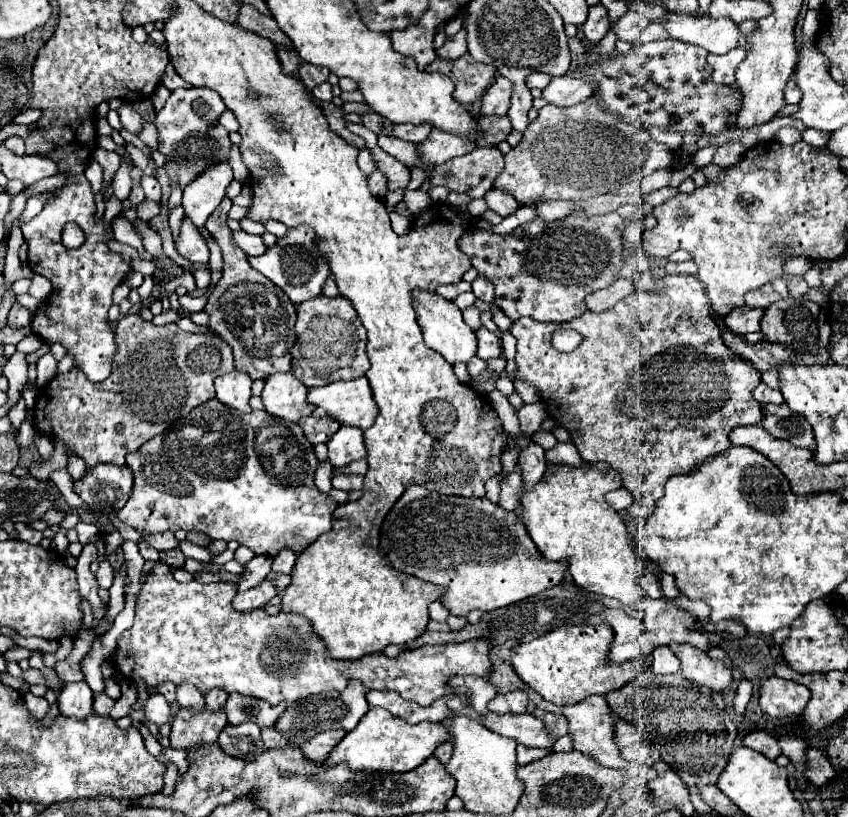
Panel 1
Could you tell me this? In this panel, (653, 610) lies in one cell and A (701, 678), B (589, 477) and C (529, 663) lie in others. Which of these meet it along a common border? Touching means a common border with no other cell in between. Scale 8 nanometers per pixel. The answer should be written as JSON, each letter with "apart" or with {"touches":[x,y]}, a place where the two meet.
{"A":{"touches":[688,644]},"B":{"touches":[640,601]},"C":{"touches":[607,658]}}

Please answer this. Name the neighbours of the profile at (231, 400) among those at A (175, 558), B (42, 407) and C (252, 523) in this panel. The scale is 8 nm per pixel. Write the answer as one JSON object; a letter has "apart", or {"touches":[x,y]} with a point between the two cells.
{"A":"apart","B":{"touches":[216,377]},"C":{"touches":[231,407]}}

